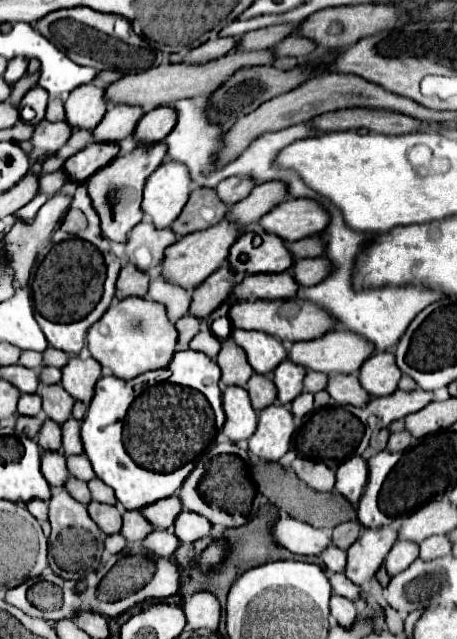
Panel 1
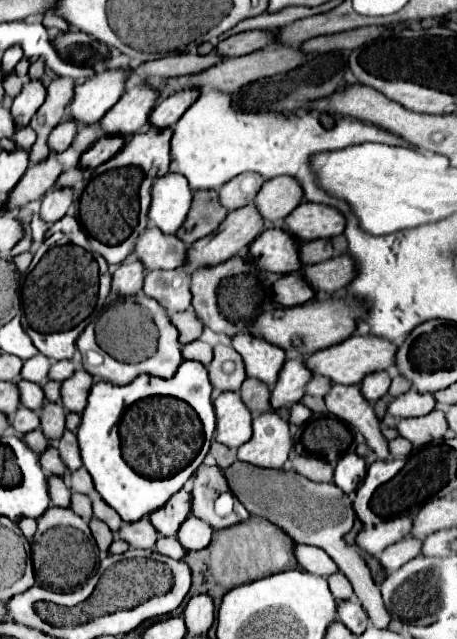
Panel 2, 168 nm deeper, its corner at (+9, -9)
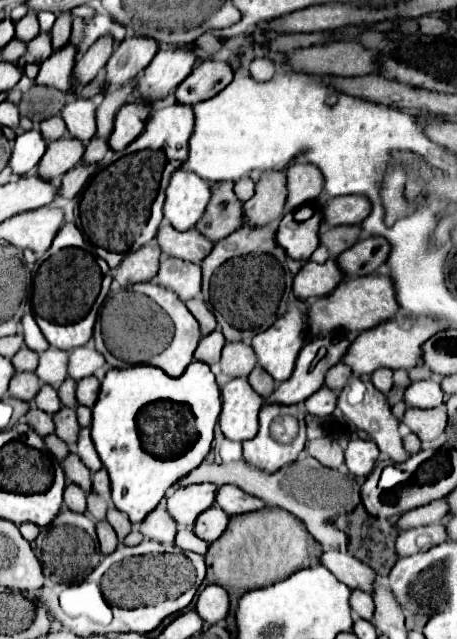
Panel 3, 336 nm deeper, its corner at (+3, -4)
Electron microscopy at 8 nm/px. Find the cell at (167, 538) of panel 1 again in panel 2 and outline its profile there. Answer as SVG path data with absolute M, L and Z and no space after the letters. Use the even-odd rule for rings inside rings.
M159 537L155 543L155 551L161 555L167 555L171 559L181 559L185 555L185 549L177 541L177 537Z

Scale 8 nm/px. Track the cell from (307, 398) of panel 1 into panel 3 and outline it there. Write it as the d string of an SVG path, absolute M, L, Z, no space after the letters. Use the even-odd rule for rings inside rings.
M323 386L319 388L319 392L315 392L315 396L309 396L305 400L305 408L309 414L315 416L329 416L337 406L337 392Z

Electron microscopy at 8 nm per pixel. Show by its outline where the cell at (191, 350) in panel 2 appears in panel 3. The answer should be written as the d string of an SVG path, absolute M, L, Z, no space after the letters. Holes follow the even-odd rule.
M217 328L217 330L213 330L209 336L203 336L203 338L201 338L201 342L199 342L197 350L195 350L195 360L205 362L205 364L211 366L211 364L219 362L223 346L225 346L225 338L223 338L223 334L221 334L219 328Z

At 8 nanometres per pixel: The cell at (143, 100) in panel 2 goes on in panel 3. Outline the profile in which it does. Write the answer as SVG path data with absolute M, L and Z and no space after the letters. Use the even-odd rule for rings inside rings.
M173 46L169 50L159 50L155 58L145 68L145 74L139 78L137 94L145 100L161 100L169 94L171 88L177 88L181 80L191 74L197 60L195 48Z

